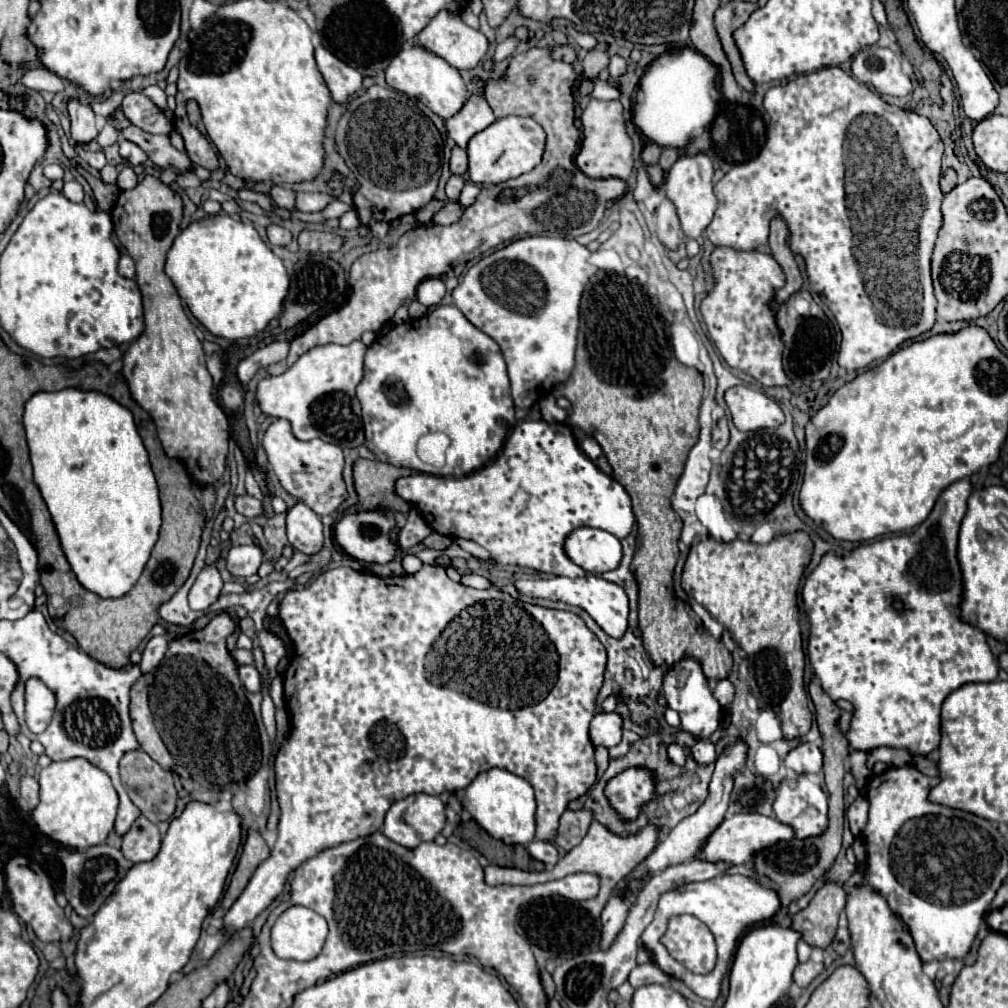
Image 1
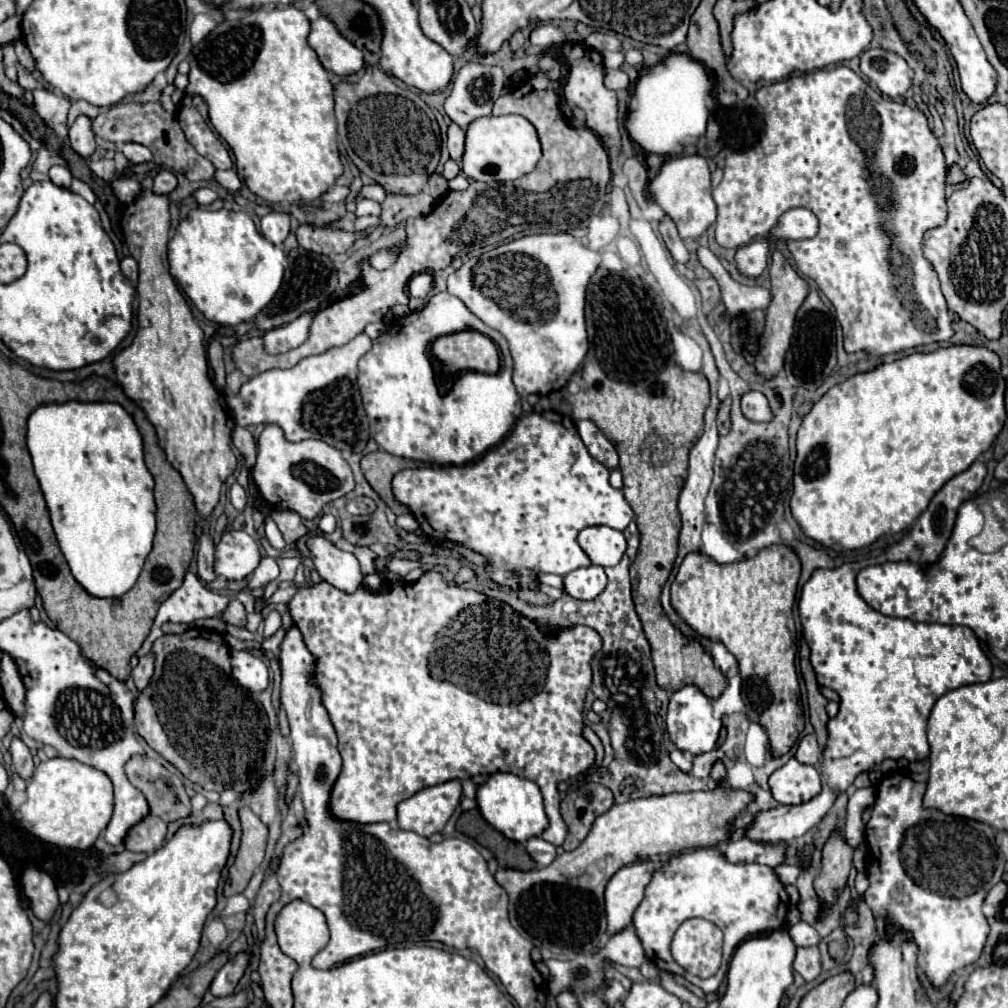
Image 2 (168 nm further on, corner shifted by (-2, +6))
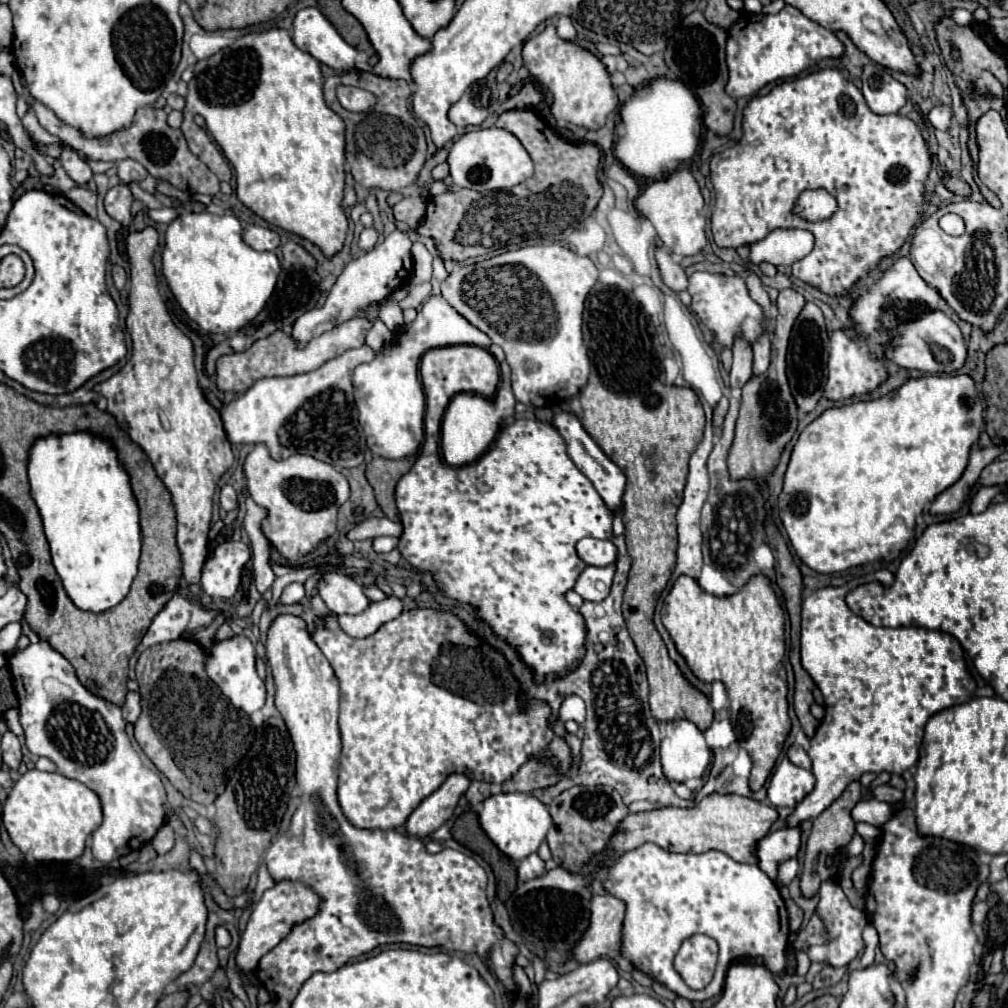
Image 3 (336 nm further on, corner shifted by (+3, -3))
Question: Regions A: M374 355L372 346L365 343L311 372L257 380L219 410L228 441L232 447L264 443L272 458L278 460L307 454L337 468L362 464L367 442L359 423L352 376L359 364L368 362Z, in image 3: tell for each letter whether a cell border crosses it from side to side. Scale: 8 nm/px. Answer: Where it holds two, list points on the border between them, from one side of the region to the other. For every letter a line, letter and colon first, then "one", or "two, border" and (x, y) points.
A: one

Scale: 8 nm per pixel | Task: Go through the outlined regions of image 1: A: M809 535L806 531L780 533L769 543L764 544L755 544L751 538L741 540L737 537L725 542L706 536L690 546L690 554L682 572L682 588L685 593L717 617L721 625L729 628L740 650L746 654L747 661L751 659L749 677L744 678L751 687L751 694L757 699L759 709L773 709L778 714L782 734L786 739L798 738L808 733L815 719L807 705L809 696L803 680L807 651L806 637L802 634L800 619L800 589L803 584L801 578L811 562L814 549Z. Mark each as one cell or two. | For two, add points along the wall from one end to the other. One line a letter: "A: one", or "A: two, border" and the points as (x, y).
A: one

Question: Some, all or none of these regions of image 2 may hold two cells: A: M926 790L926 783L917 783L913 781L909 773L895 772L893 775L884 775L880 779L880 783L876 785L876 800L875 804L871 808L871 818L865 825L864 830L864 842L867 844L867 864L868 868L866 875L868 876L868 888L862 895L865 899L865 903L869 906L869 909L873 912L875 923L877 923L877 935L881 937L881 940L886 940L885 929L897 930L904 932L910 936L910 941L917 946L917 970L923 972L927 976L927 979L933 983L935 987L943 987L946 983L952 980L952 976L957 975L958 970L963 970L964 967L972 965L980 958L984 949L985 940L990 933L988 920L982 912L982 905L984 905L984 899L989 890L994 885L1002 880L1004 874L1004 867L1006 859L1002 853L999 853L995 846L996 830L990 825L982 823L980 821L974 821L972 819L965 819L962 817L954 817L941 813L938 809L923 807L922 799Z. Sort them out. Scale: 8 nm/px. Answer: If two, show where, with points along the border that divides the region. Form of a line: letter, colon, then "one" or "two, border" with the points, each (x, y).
A: one

